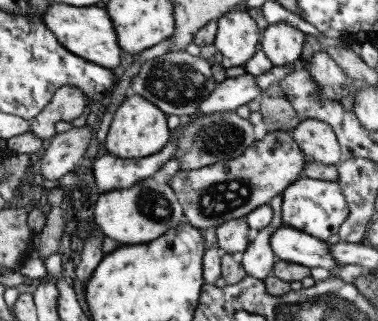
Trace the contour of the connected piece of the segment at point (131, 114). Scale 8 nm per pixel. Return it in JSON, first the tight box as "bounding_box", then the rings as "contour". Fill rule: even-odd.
{"bounding_box":[100,93,169,159],"contour":[[[129,93],[114,111],[113,121],[100,150],[123,159],[147,157],[163,149],[169,137],[166,115],[140,95]]]}

